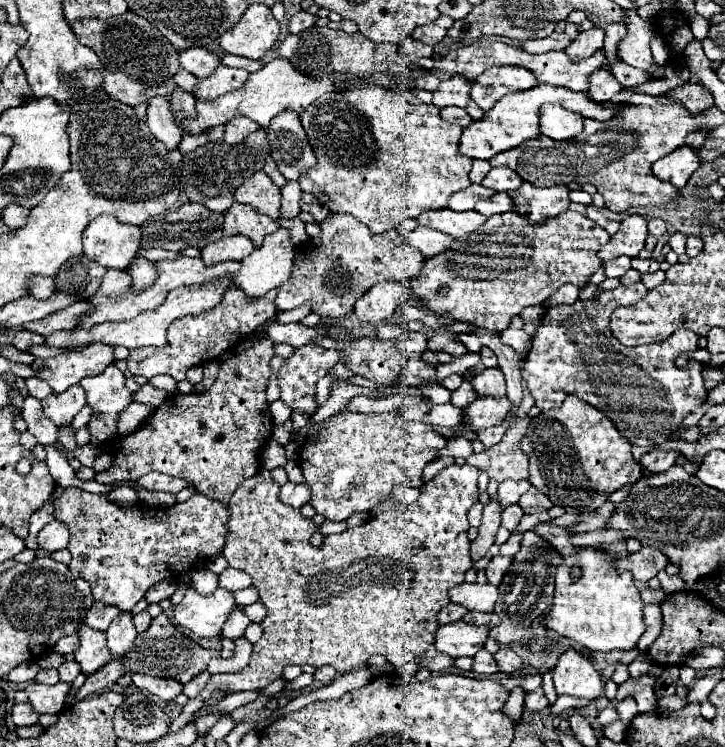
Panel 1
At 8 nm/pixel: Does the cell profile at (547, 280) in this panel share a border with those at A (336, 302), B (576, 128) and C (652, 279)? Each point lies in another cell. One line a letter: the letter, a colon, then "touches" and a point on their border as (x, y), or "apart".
A: touches (420, 272)
B: apart
C: apart

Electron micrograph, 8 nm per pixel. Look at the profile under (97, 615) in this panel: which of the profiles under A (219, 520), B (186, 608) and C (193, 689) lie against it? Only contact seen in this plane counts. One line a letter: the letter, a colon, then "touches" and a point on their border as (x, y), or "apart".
A: touches (110, 604)
B: apart
C: apart

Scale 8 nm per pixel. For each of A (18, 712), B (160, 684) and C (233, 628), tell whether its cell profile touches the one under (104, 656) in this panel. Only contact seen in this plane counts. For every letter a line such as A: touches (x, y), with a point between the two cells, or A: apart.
A: apart
B: apart
C: apart

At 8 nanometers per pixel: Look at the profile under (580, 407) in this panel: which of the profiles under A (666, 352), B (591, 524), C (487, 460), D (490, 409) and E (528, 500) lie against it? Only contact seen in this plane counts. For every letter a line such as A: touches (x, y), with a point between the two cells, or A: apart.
A: touches (597, 410)
B: touches (594, 509)
C: touches (524, 452)
D: apart
E: touches (542, 492)

